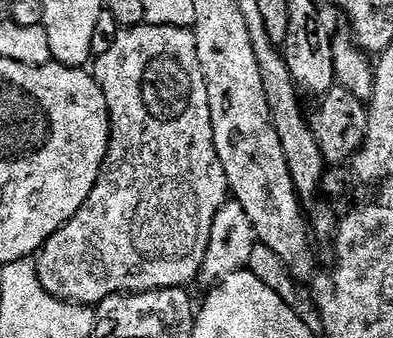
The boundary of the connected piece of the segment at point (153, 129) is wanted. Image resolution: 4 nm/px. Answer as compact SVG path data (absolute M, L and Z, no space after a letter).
M145 22L137 24L134 28L120 30L111 49L93 61L92 75L98 81L110 111L110 145L106 147L106 157L92 194L88 194L84 206L80 206L78 213L63 228L56 230L56 234L52 234L52 238L48 238L48 242L42 247L36 260L38 277L44 288L58 299L87 306L97 306L109 296L119 294L151 292L161 288L186 288L202 272L208 246L216 236L214 219L217 218L218 211L221 213L225 209L227 199L231 195L230 183L216 152L212 130L212 110L208 102L208 86L204 82L194 33L189 28L173 28Z

